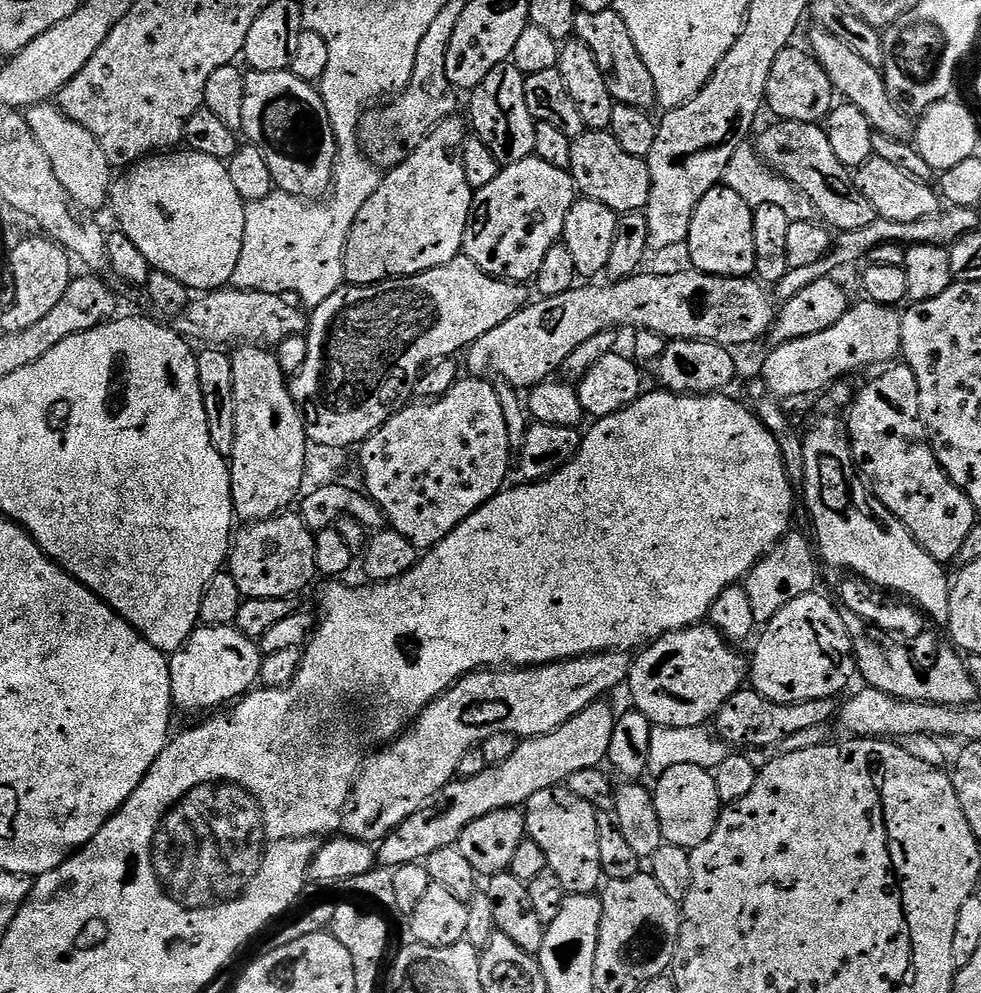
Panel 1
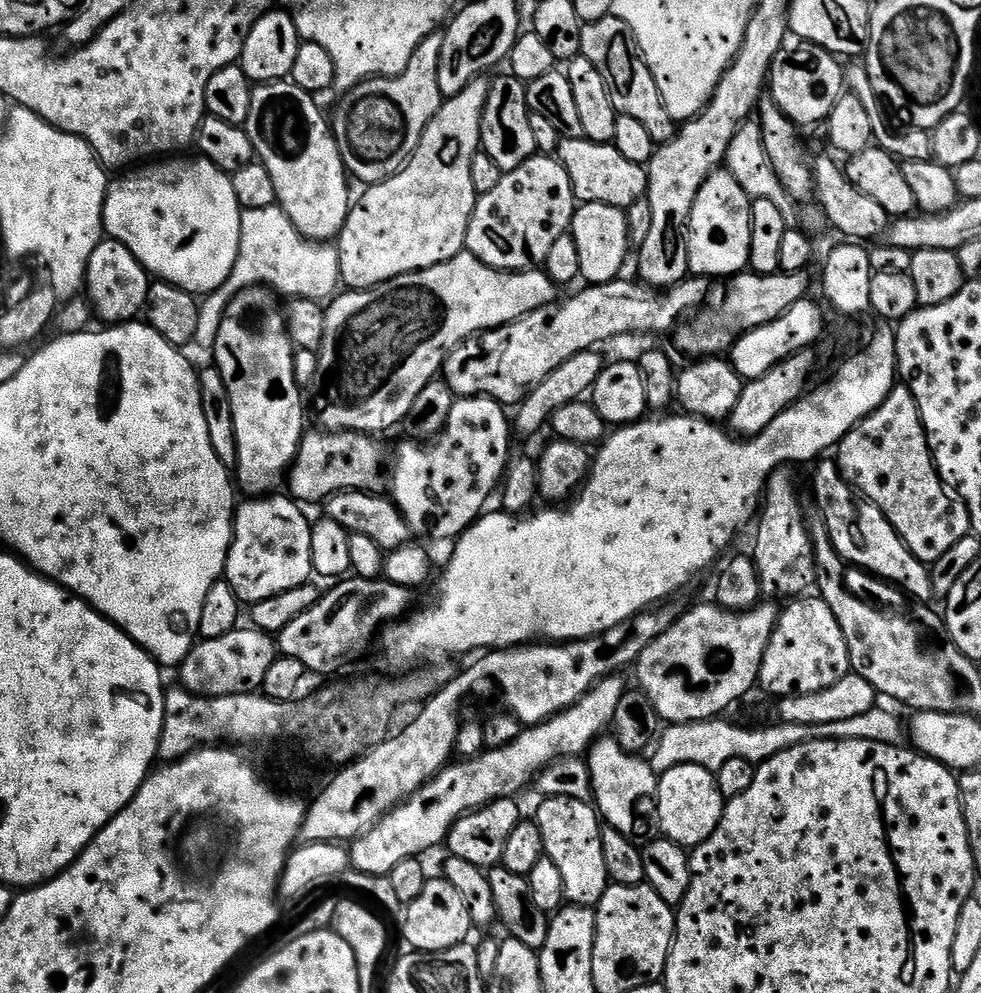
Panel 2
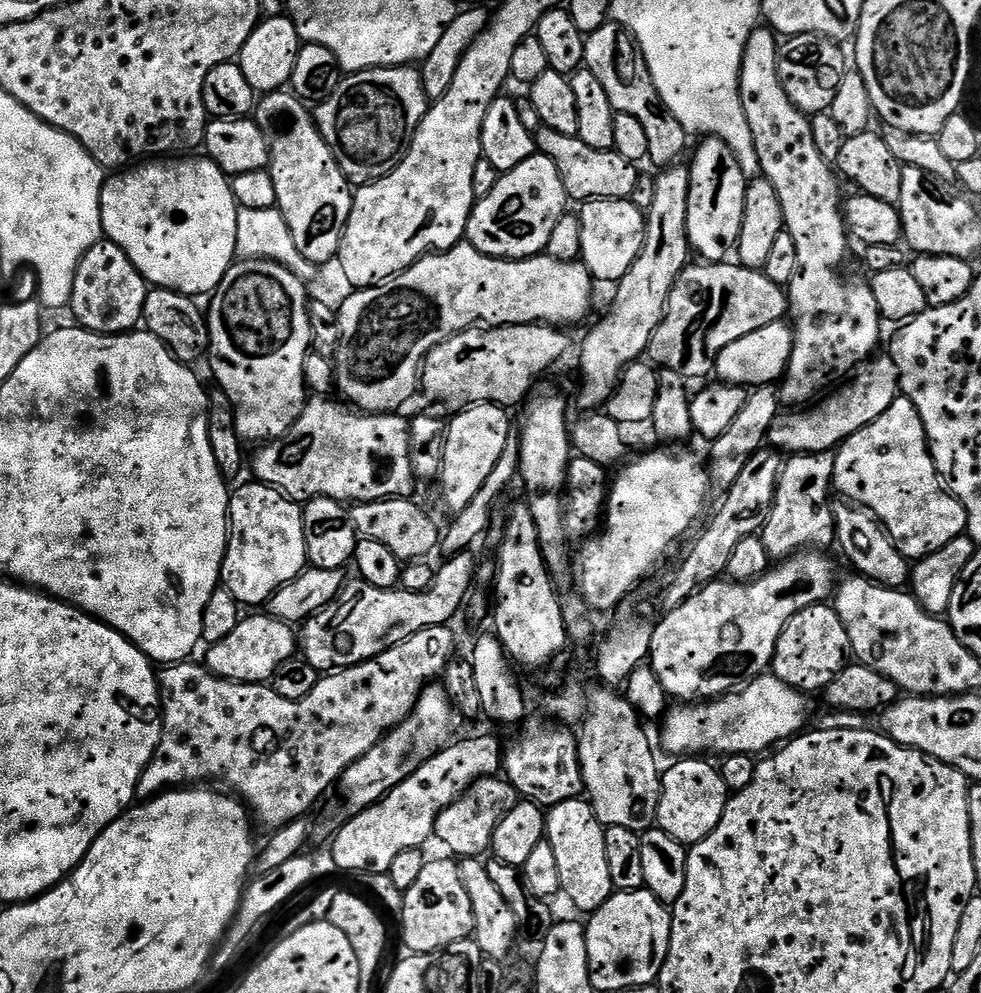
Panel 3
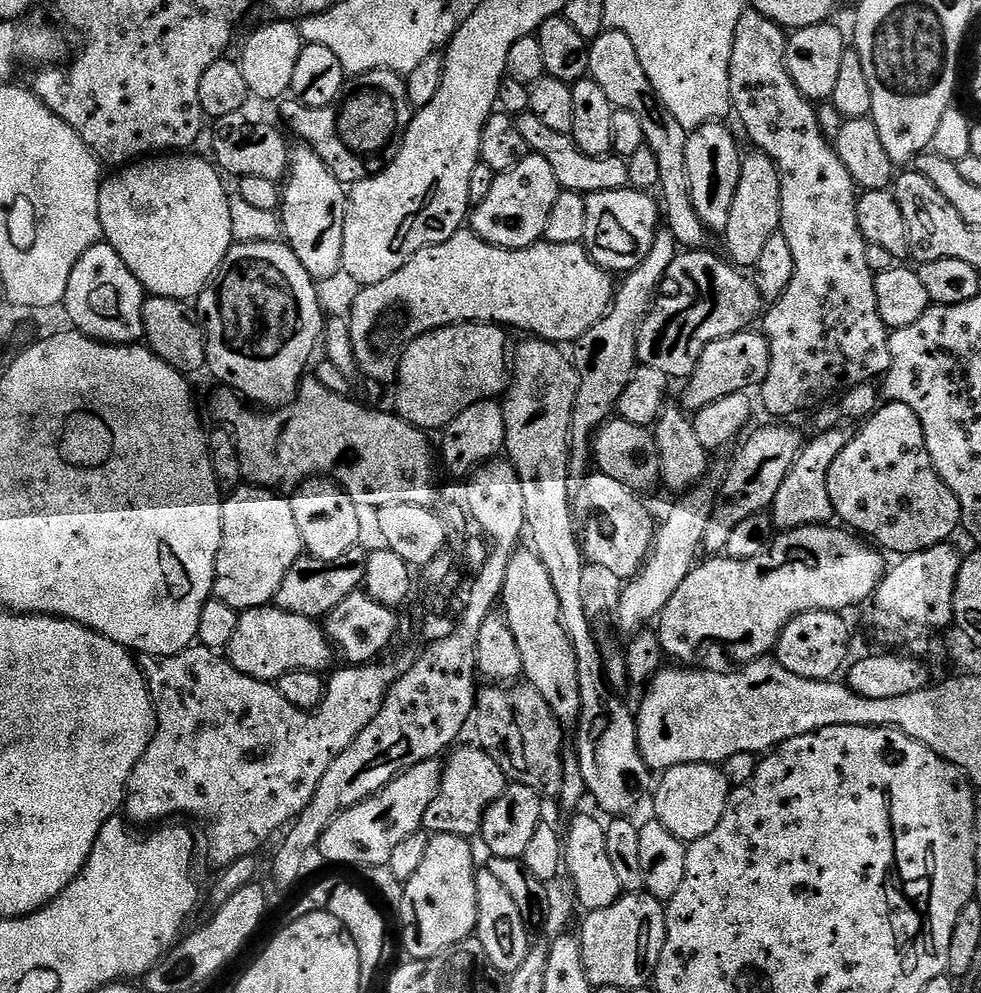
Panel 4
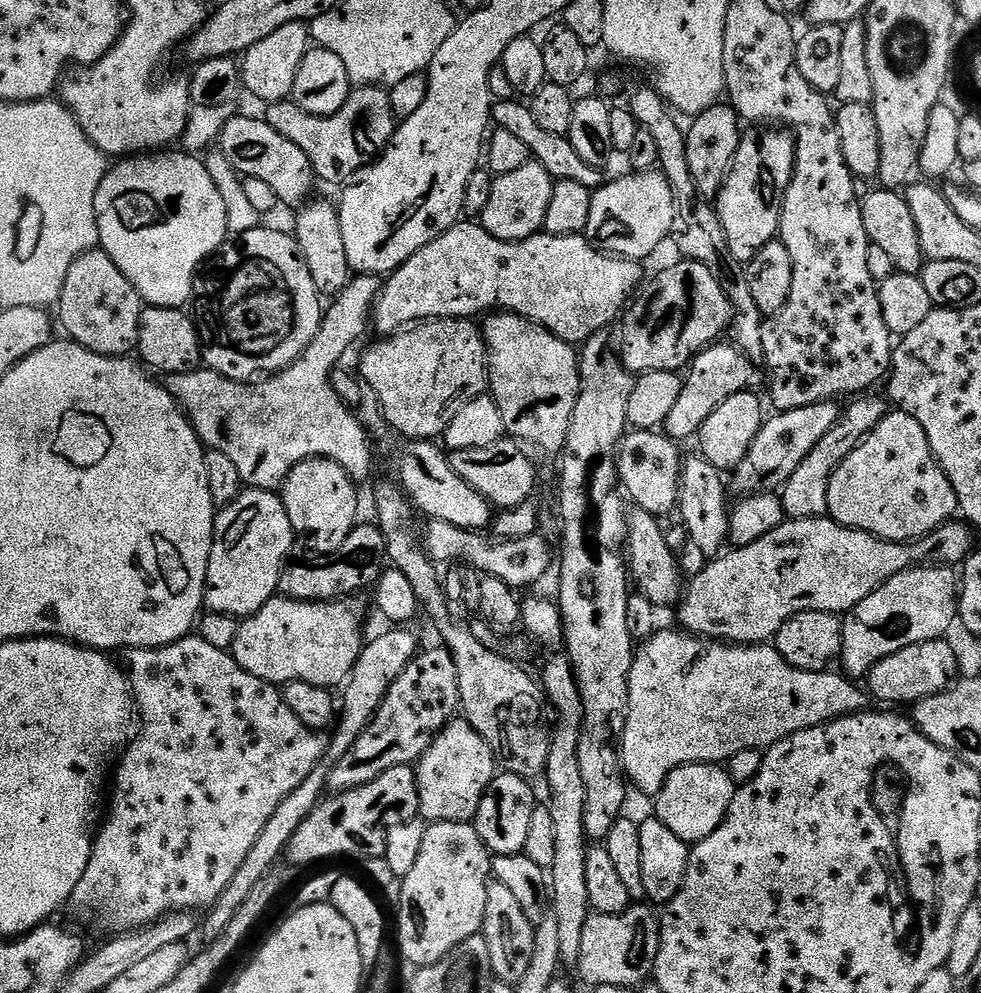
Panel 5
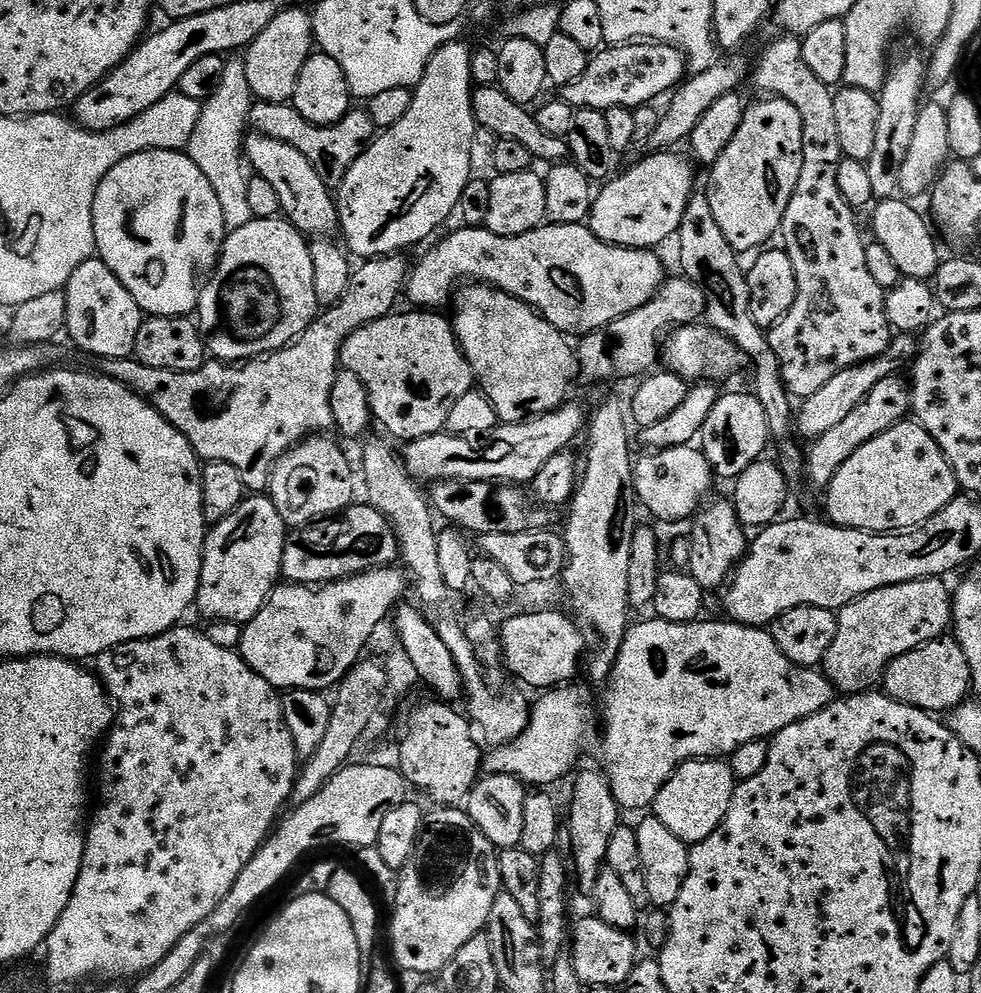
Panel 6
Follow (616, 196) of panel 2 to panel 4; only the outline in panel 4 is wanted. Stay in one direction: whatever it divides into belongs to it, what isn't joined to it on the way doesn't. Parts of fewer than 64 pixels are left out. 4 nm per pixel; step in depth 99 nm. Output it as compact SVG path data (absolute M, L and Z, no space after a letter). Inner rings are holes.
M523 112L515 117L518 131L526 141L529 153L546 158L550 162L550 170L554 170L554 178L558 178L561 189L566 192L576 192L582 197L589 197L595 192L609 192L619 188L629 187L628 162L625 157L617 156L591 156L582 154L569 134L558 134L558 130L550 130L540 119L534 118L532 112Z

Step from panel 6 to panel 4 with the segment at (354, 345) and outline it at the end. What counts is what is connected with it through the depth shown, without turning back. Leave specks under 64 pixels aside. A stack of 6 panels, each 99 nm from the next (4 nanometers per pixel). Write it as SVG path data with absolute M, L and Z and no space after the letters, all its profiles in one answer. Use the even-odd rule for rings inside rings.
M451 324L449 328L439 328L419 336L413 344L404 350L400 359L400 370L396 374L394 389L396 388L395 415L401 416L406 423L418 429L429 430L437 428L443 430L448 427L460 412L465 412L479 400L490 400L505 395L510 379L510 350L508 354L508 336L501 325L478 324Z

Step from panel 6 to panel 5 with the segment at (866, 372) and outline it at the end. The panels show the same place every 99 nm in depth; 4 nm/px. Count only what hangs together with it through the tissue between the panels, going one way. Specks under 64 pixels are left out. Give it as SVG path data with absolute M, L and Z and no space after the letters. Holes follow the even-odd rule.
M828 401L771 415L755 436L746 458L742 458L742 462L731 473L731 491L737 497L743 498L757 496L759 492L775 493L777 490L783 489L790 474L794 474L794 470L798 470L802 458L806 458L810 450L818 444L818 440L834 426L834 422L841 414L841 409L837 406L835 401Z

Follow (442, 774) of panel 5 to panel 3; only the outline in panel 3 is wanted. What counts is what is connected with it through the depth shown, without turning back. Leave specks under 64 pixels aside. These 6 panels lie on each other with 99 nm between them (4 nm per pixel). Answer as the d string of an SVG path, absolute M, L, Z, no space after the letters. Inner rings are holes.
M484 776L481 780L475 780L466 791L457 798L453 804L446 806L442 814L438 814L435 839L441 840L449 848L451 855L456 858L480 858L492 847L494 830L498 822L518 802L518 793L513 784L507 779L496 776Z

